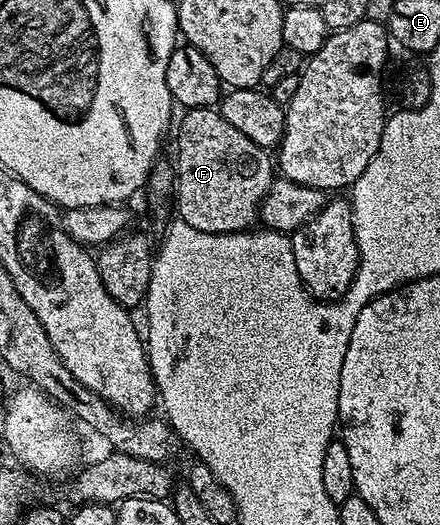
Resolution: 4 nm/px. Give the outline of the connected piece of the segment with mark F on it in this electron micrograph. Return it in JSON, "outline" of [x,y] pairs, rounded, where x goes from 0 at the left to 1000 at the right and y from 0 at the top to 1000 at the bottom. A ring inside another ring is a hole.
{"outline":[[[434,204],[405,242],[400,305],[400,410],[411,423],[484,448],[516,448],[580,430],[595,379],[627,341],[611,286],[555,261],[509,230],[486,204]]]}

